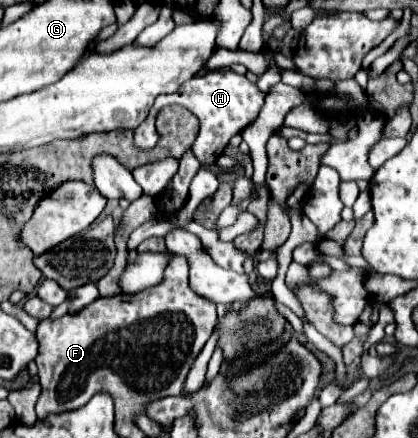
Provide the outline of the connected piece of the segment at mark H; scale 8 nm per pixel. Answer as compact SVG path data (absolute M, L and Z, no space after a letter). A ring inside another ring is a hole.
M215 69L207 73L195 75L191 81L185 81L177 93L173 95L159 95L155 105L151 107L147 119L135 129L135 145L141 149L149 149L157 143L157 131L155 131L155 117L165 105L183 105L187 107L197 119L199 119L199 135L193 143L193 151L201 165L211 165L217 161L217 157L227 147L229 139L243 131L249 123L255 121L261 105L263 105L265 93L257 89L255 83L249 83L245 75L233 73L231 69Z

